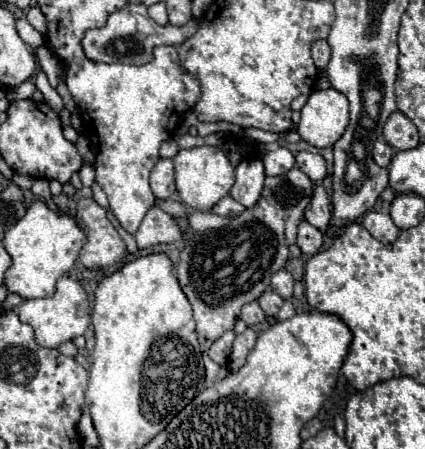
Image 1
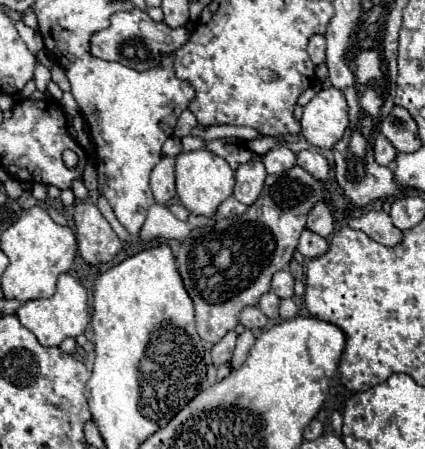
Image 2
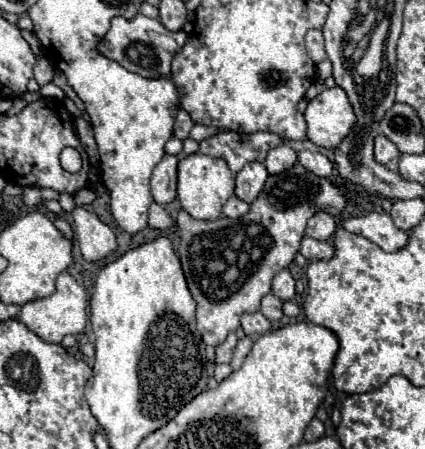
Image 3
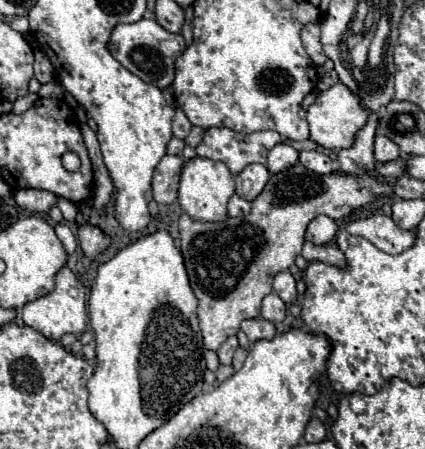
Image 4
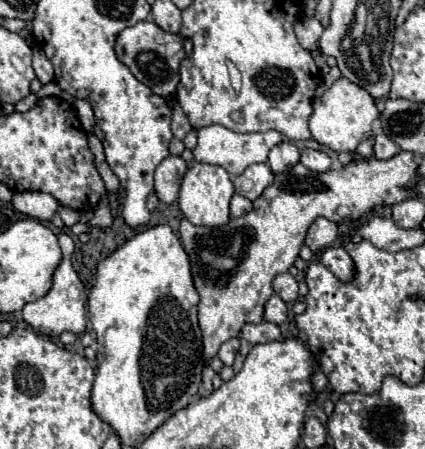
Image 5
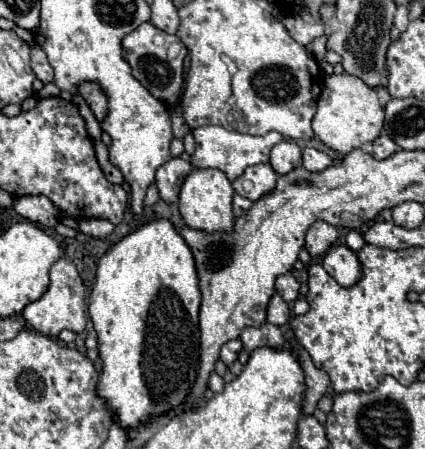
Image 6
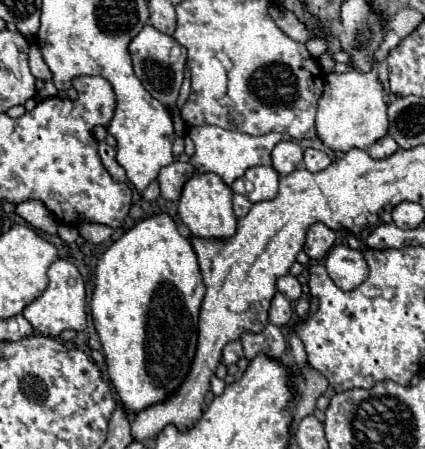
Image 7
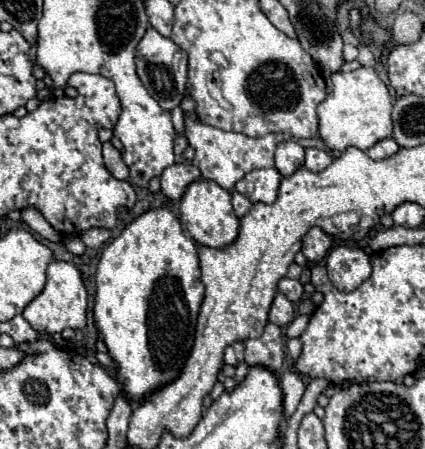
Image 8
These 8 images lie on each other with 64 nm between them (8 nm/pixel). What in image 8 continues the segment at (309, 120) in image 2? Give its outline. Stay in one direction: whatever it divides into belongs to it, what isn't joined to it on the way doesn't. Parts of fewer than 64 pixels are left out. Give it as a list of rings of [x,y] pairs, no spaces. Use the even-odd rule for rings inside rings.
[[[358,68],[354,72],[336,72],[326,80],[326,100],[318,106],[320,138],[330,150],[344,152],[354,146],[360,150],[372,148],[372,144],[392,136],[392,108],[394,98],[386,84],[378,78],[374,68]]]

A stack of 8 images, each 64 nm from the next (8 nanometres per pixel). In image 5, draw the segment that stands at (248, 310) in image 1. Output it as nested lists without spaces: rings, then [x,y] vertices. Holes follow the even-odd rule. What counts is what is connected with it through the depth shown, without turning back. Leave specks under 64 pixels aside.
[[[262,320],[260,324],[246,324],[242,328],[242,338],[250,342],[250,346],[256,344],[266,344],[266,342],[274,342],[274,340],[282,340],[280,330],[276,324]]]

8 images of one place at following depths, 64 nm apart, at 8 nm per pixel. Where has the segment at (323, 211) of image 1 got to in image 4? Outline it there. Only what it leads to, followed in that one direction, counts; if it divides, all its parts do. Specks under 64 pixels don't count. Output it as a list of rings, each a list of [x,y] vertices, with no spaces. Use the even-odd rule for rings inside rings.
[[[316,216],[310,222],[308,230],[306,230],[306,240],[312,242],[312,244],[316,244],[316,246],[330,244],[334,240],[336,232],[338,232],[338,226],[336,226],[336,222],[332,218],[328,218],[328,216]]]

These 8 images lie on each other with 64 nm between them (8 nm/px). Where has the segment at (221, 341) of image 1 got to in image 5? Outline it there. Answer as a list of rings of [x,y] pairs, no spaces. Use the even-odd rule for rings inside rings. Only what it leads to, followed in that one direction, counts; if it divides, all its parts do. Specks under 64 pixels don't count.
[[[230,338],[228,342],[224,342],[220,346],[220,352],[218,352],[218,358],[226,364],[226,366],[232,366],[234,364],[234,358],[238,354],[238,348],[240,348],[240,340],[238,338]]]

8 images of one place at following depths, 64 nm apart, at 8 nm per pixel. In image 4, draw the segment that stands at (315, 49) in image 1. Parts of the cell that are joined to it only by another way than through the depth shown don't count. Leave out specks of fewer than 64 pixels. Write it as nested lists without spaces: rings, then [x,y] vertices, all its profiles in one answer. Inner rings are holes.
[[[306,24],[300,32],[300,38],[302,38],[302,44],[308,52],[308,56],[314,60],[316,66],[324,66],[326,62],[326,56],[322,52],[322,46],[320,46],[320,26],[318,24]]]

